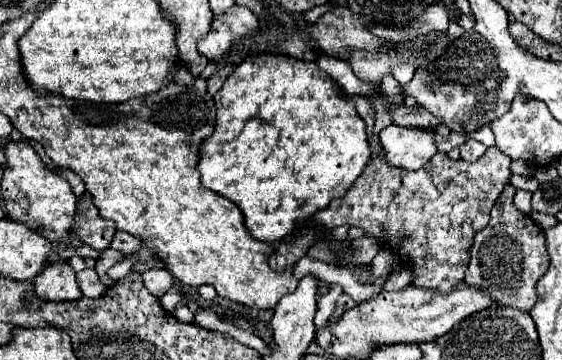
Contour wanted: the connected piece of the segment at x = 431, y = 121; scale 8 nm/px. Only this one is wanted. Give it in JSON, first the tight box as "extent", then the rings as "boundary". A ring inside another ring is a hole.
{"extent":[392,106,440,128],"boundary":[[[408,106],[392,108],[392,120],[398,126],[408,126],[408,128],[436,128],[440,124],[440,120],[436,120],[436,116],[432,116],[428,110],[408,108]]]}

